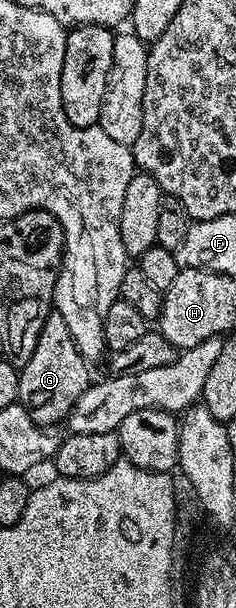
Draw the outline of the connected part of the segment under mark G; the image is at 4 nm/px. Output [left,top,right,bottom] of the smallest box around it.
[20,311,90,427]

